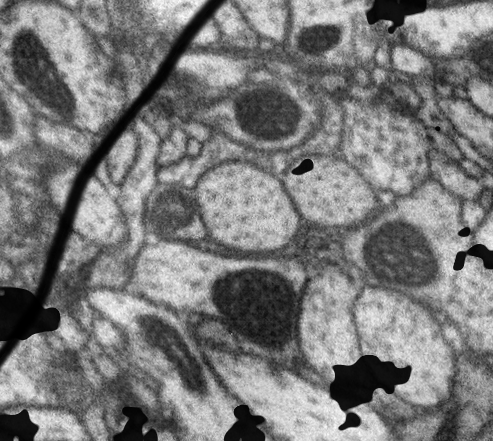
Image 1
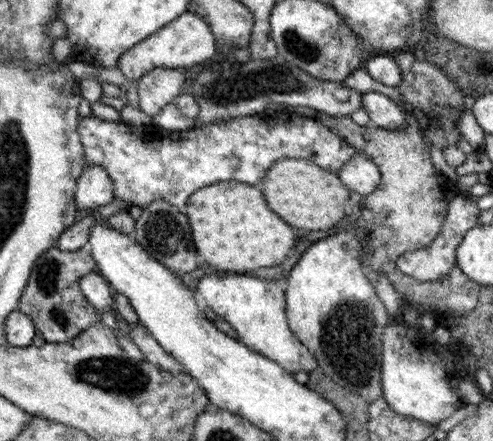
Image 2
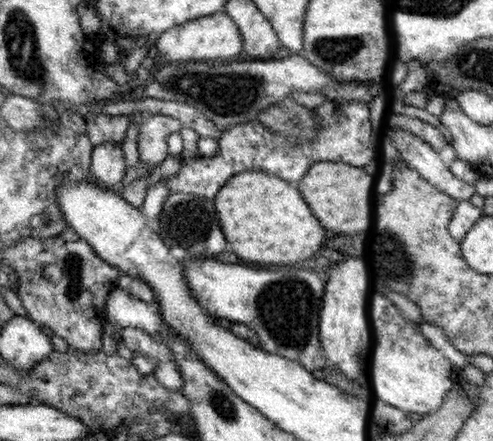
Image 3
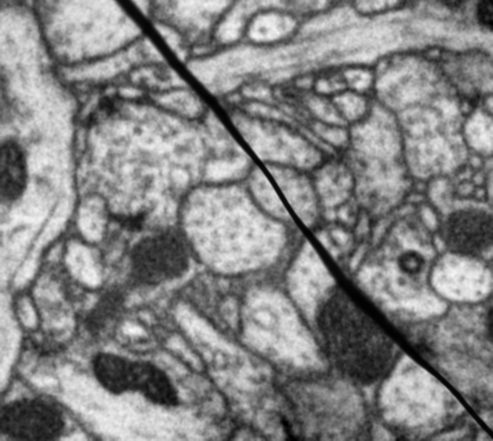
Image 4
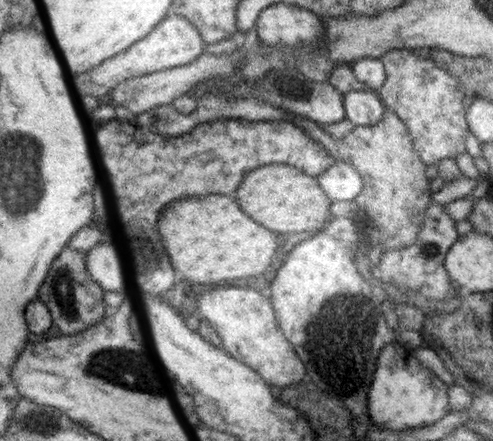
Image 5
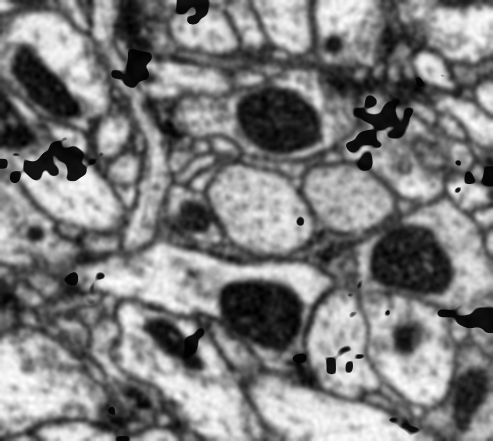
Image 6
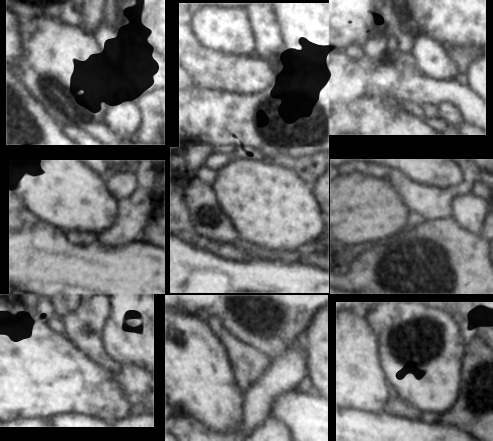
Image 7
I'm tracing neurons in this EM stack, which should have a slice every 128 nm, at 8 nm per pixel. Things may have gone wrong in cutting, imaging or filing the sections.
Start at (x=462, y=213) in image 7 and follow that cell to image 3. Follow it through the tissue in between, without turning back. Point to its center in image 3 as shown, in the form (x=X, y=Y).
(x=425, y=159)

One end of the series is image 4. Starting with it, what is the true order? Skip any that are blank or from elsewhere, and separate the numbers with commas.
4, 5, 2, 3, 1, 6, 7

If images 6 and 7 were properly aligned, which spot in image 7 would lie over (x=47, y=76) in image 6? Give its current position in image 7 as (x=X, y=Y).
(x=53, y=73)

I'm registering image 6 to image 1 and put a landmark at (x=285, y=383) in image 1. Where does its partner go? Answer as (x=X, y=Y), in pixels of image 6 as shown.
(x=291, y=387)

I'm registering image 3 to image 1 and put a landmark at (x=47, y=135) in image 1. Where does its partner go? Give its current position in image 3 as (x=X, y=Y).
(x=39, y=126)

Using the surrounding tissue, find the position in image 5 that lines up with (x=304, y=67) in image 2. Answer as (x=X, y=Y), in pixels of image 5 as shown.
(x=297, y=70)

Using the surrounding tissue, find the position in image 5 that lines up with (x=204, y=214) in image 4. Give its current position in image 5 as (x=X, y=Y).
(x=177, y=229)

